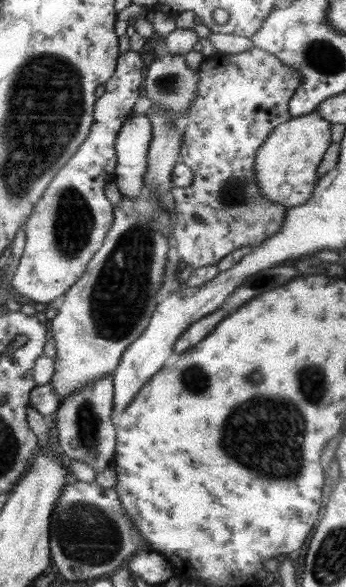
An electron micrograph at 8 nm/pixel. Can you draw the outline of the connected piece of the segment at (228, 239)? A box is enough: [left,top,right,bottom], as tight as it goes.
[170,46,302,271]

